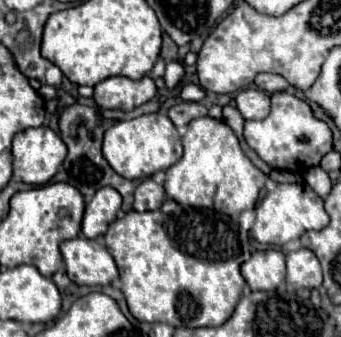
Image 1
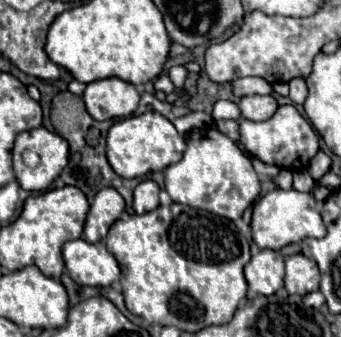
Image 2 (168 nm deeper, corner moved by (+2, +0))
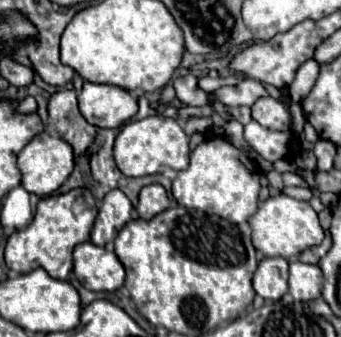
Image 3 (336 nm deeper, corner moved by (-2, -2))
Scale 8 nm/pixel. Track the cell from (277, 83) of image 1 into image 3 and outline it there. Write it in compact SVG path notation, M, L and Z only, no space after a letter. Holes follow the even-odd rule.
M242 78L236 86L222 86L210 96L210 100L220 100L222 104L236 108L236 106L252 106L258 98L266 96L266 88L252 78Z

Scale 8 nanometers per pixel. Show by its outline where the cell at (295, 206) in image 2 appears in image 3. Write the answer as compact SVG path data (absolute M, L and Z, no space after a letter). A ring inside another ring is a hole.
M284 192L260 204L258 212L250 218L250 228L252 228L252 244L264 256L282 256L282 258L298 256L302 250L318 246L324 240L324 230L318 222L318 214L314 212L314 208L304 200L286 196Z

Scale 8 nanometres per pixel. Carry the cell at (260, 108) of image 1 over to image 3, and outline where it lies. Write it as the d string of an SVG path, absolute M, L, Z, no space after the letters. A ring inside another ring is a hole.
M266 96L266 98L258 98L252 106L252 118L270 128L270 130L288 130L290 128L290 112L288 108L272 98L272 96Z

